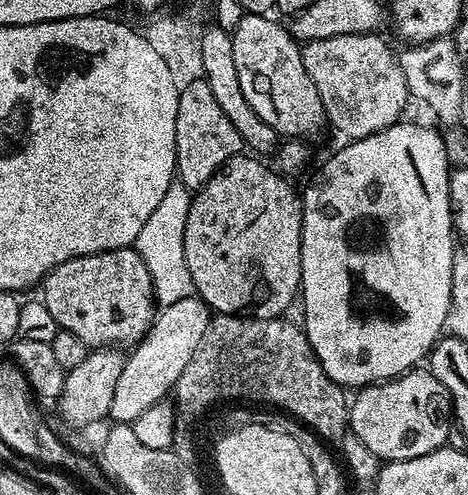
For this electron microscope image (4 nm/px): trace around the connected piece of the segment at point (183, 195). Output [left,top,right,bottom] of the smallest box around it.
[135,181,195,307]

